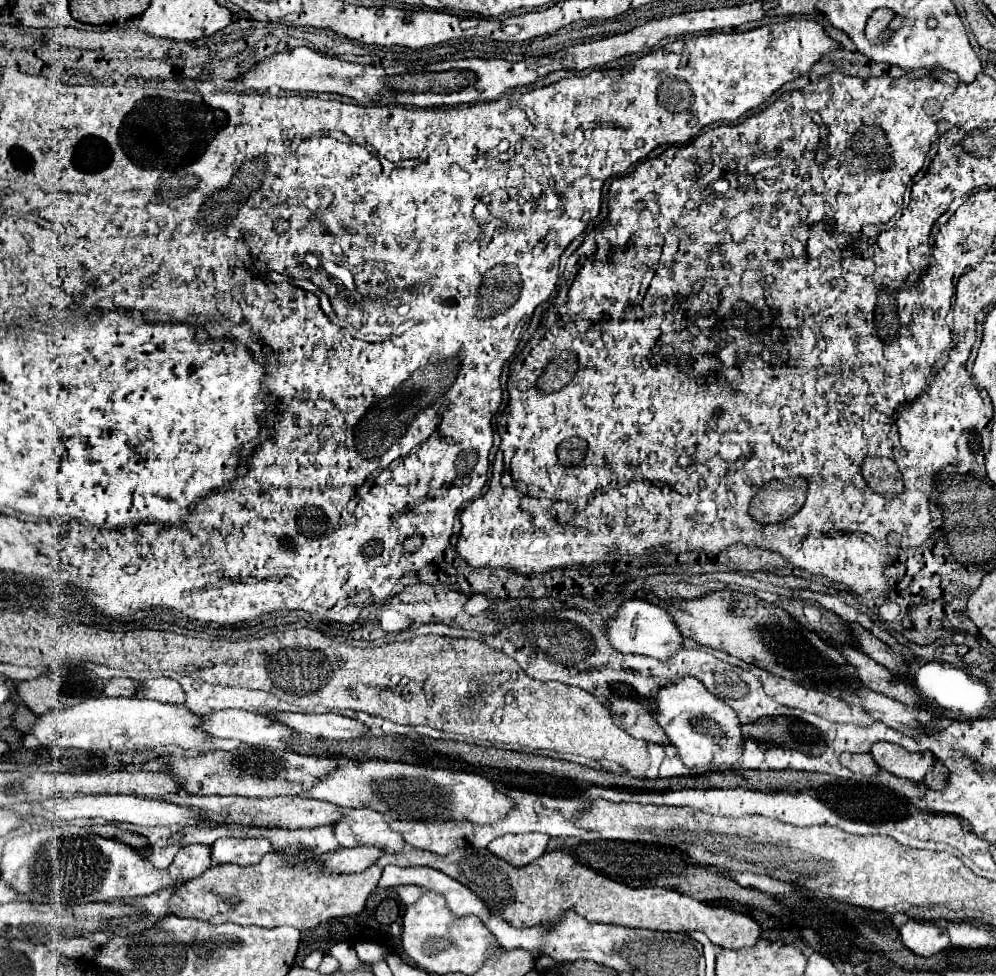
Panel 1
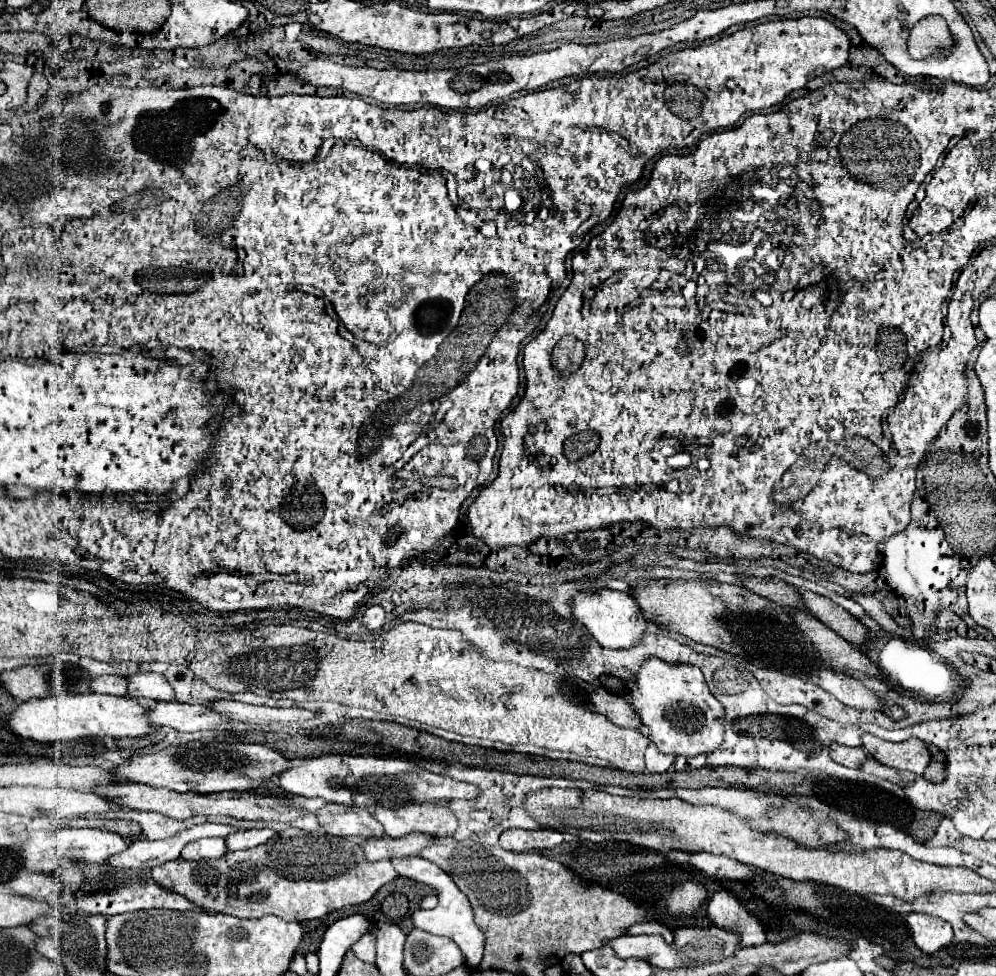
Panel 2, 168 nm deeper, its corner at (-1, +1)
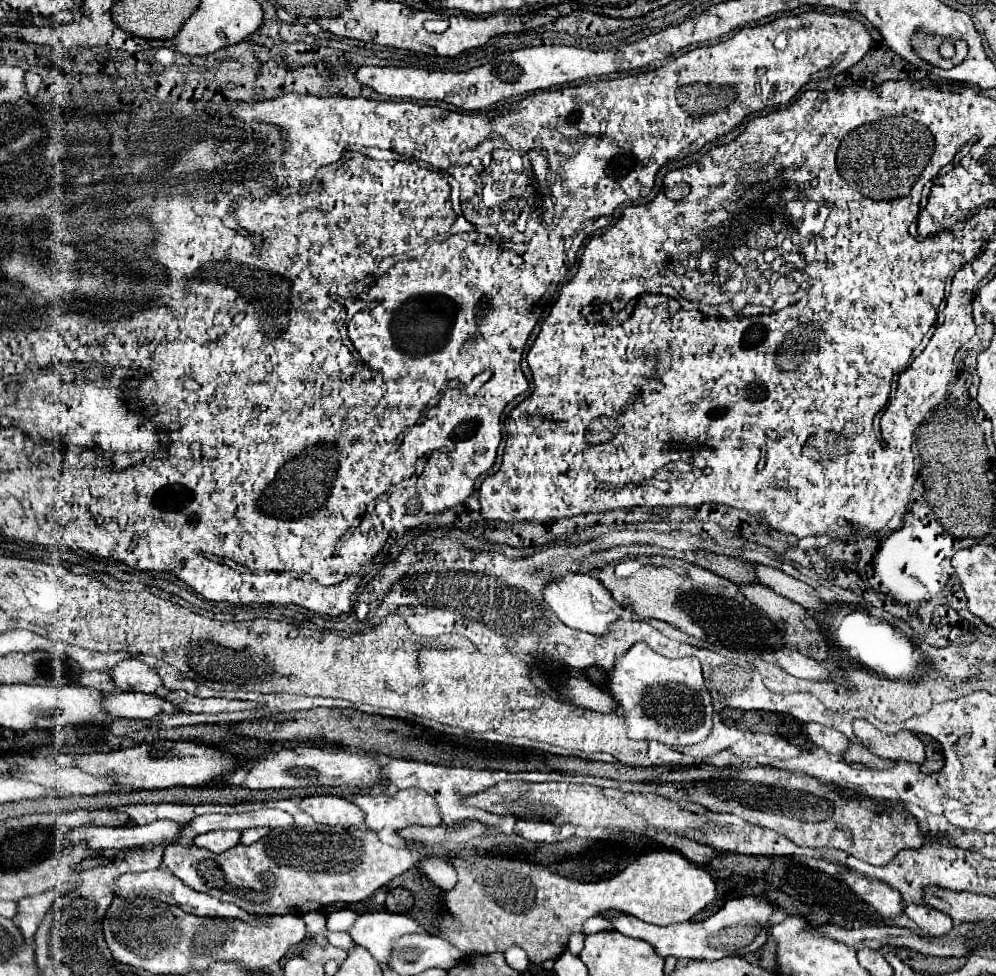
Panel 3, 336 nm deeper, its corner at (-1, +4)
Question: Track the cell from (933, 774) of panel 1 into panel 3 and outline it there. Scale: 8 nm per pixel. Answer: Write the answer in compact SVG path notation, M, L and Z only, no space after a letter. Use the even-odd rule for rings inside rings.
M918 734L920 740L924 742L926 746L926 760L920 764L920 770L924 774L932 774L932 772L938 772L942 770L944 766L944 758L942 758L942 748L938 746L938 742L926 734Z

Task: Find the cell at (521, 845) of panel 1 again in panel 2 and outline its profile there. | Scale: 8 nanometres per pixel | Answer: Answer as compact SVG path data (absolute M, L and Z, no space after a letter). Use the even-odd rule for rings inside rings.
M506 829L500 835L500 845L514 853L530 853L552 849L562 843L562 833L554 829Z

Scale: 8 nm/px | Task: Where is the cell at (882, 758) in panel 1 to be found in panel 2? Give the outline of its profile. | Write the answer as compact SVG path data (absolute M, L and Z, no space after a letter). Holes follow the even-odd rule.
M862 735L864 747L868 755L872 755L876 761L880 761L886 767L900 769L900 771L912 771L916 775L922 775L928 761L930 761L930 751L926 743L920 739L908 739L902 743L890 743L882 741L874 735Z

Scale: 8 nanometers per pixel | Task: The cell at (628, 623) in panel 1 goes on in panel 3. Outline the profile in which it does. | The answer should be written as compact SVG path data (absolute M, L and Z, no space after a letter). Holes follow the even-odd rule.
M566 572L550 580L550 584L546 584L546 588L542 590L542 598L562 624L590 634L606 634L608 628L614 624L614 620L618 620L622 610L622 606L614 602L612 594L596 578L588 574Z

